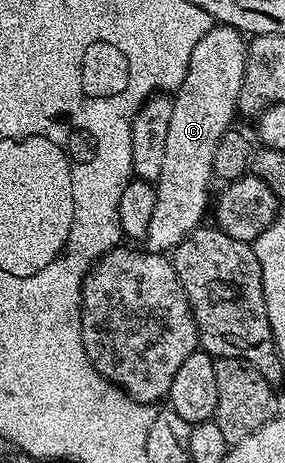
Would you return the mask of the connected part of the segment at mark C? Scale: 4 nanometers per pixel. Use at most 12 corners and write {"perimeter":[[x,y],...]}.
{"perimeter":[[217,24],[172,97],[143,244],[202,227],[247,40]]}

